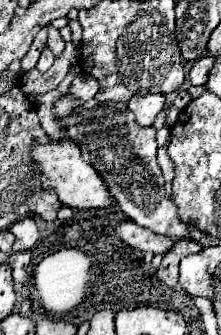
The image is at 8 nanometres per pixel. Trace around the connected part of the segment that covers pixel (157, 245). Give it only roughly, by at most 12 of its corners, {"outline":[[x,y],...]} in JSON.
{"outline":[[131,220],[117,224],[115,236],[131,248],[167,254],[173,240]]}

